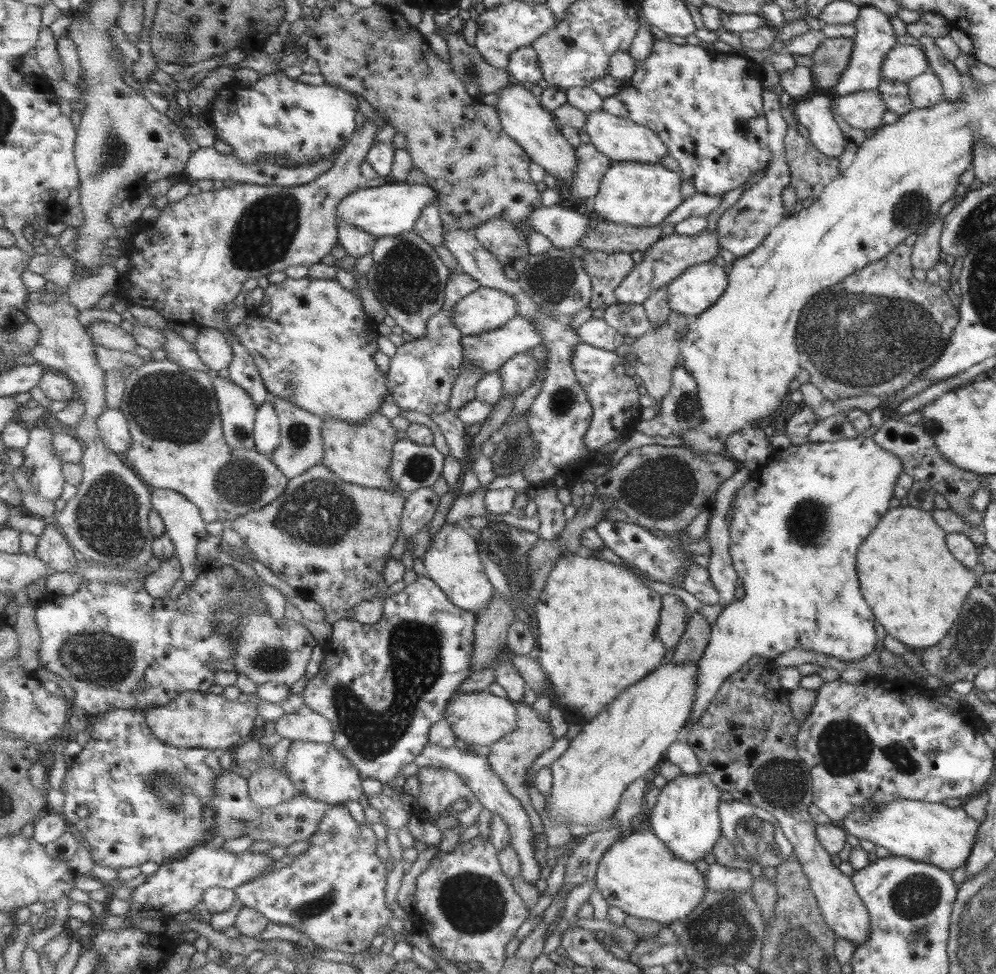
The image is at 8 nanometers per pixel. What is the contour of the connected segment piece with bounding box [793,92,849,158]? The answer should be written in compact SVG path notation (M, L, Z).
M813 92L794 108L794 116L810 134L818 152L828 158L840 158L849 141L833 117L833 99Z

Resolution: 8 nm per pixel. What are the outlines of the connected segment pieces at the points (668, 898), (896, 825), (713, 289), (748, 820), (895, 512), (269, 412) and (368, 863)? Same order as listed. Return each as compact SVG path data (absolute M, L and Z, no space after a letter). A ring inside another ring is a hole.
M642 830L620 839L604 855L597 873L596 888L612 907L618 907L631 916L656 920L671 926L672 923L690 916L700 906L704 893L708 890L703 879L700 870L692 862L676 856L664 839L655 832Z
M908 799L871 804L871 808L854 810L838 823L847 834L884 846L892 855L930 863L948 872L965 865L978 835L978 825L980 822L966 814L962 806L950 808L940 802Z
M712 261L694 265L670 284L670 305L686 315L700 315L710 309L728 288L726 268Z
M720 798L718 814L721 820L721 833L734 846L736 854L748 861L760 861L765 865L776 866L793 854L792 843L785 837L777 818L759 806L733 799L727 802Z
M899 506L888 509L856 554L864 600L887 634L909 649L937 645L958 620L970 590L979 584L980 571L968 570L948 552L946 536L931 511Z
M271 401L259 408L254 437L259 452L268 457L272 457L282 445L281 419Z
M336 805L320 823L320 830L310 840L311 846L298 859L270 874L248 883L235 892L245 907L262 912L272 923L291 926L301 930L303 936L312 940L320 949L347 954L368 951L376 936L390 928L394 920L394 908L388 900L388 864L378 855L380 840L376 830L358 822L348 806Z

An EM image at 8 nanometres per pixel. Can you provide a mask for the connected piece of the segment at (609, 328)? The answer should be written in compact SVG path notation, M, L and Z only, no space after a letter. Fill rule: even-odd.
M592 317L576 330L584 342L596 347L615 351L624 344L624 334L612 326L605 318Z

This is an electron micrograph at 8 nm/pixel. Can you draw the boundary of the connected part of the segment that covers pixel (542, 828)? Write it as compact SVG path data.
M519 703L519 726L516 732L508 734L502 740L494 743L491 746L491 753L489 754L489 761L492 764L496 774L503 778L506 786L510 788L510 792L522 800L522 804L526 807L526 812L530 816L532 822L532 831L536 834L547 834L546 825L542 815L538 813L533 798L531 796L531 789L528 788L530 782L528 781L528 770L534 766L534 762L544 754L547 749L554 746L554 734L552 734L552 726L550 722L546 722L542 718L542 714L536 710L532 704Z

